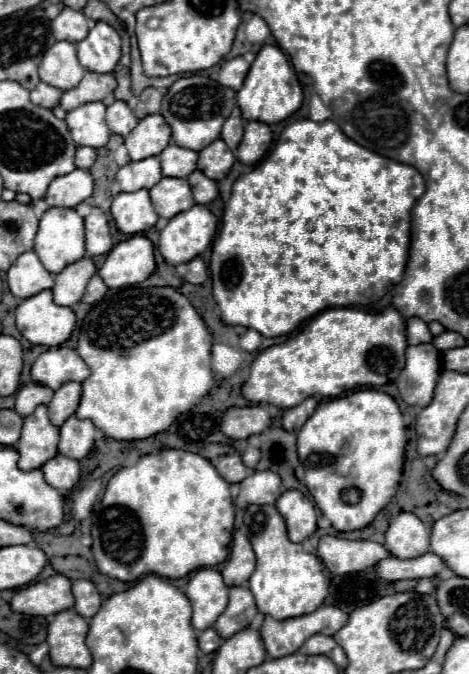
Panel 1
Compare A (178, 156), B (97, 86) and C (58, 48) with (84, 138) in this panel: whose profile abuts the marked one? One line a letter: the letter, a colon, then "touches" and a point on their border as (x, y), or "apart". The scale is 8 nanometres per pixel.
A: apart
B: touches (87, 103)
C: apart

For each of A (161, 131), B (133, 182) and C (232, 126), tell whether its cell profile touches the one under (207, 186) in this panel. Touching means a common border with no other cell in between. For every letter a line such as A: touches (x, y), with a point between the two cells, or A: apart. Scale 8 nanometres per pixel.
A: apart
B: apart
C: apart

